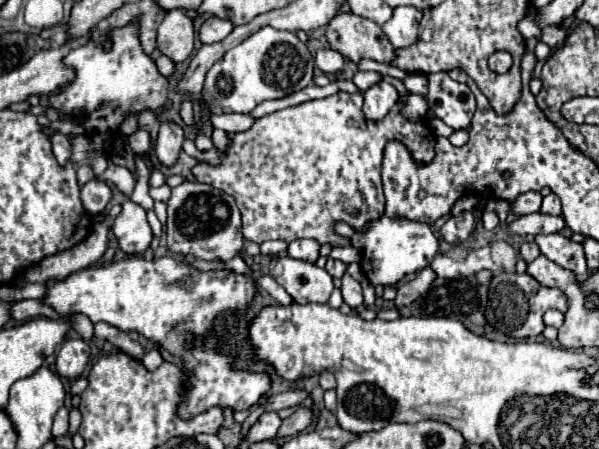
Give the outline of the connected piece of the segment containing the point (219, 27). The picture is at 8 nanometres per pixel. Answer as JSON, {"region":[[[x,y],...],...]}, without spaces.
{"region":[[[208,16],[200,28],[200,40],[202,40],[202,44],[220,42],[232,32],[232,28],[234,28],[234,24],[230,20],[224,20],[218,16]]]}

